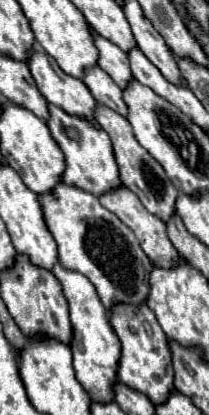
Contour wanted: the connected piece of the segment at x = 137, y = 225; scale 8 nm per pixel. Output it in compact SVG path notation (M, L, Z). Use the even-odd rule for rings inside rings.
M119 185L119 187L115 187L115 189L111 189L111 191L103 193L103 195L99 195L99 201L101 201L101 205L103 205L105 209L109 209L111 213L115 213L115 215L137 235L137 239L139 239L139 243L141 243L145 255L147 255L153 263L157 263L159 267L171 267L177 259L183 259L183 257L175 251L175 247L171 245L171 241L169 241L169 237L167 237L167 233L165 233L165 223L163 223L159 217L151 215L151 213L143 207L143 203L139 203L139 197L137 197L133 191L127 191L127 187Z

